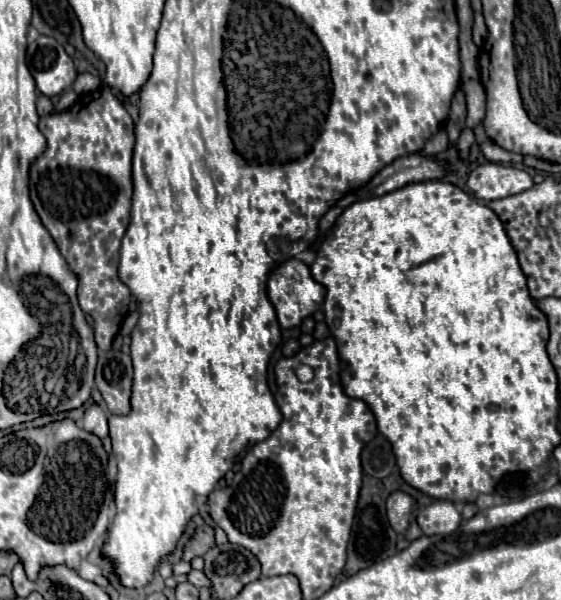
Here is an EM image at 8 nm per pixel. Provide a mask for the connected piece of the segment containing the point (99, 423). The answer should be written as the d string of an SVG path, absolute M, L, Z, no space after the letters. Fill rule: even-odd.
M92 404L92 408L88 408L86 414L84 414L84 424L82 424L82 428L84 428L86 432L96 434L98 438L106 438L106 436L108 436L106 412L104 412L100 406Z

